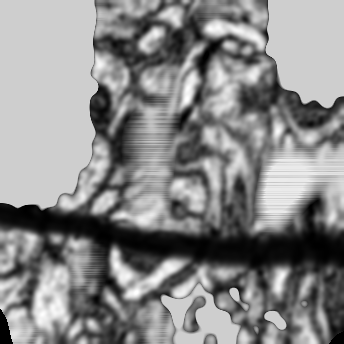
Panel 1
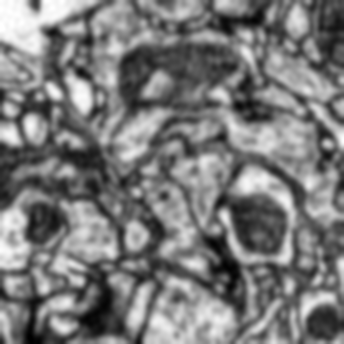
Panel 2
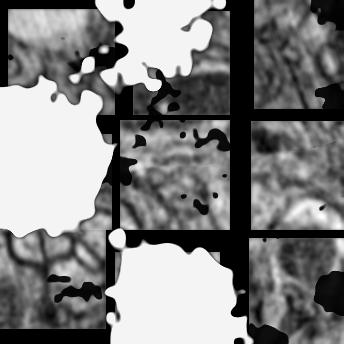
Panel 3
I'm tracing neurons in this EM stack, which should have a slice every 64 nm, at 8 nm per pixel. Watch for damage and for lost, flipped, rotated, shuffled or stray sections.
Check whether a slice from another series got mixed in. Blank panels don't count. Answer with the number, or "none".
none

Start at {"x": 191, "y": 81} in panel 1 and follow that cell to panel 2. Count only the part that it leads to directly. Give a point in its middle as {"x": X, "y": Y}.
{"x": 80, "y": 89}

